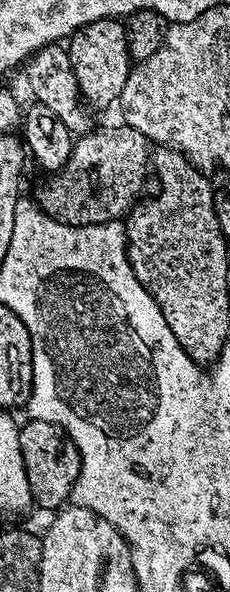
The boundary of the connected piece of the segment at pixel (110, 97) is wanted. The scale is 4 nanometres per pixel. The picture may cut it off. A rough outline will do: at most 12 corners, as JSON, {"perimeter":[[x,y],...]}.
{"perimeter":[[123,20],[72,34],[80,96],[96,111],[119,102],[130,68]]}

